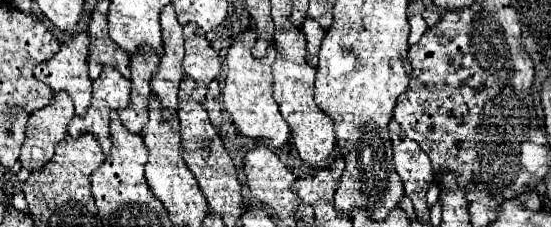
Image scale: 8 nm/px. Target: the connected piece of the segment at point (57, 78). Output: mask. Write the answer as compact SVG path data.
M77 34L61 44L61 50L49 62L35 66L35 76L51 86L51 90L67 92L75 104L75 114L85 116L91 104L91 80L87 74L89 36Z

